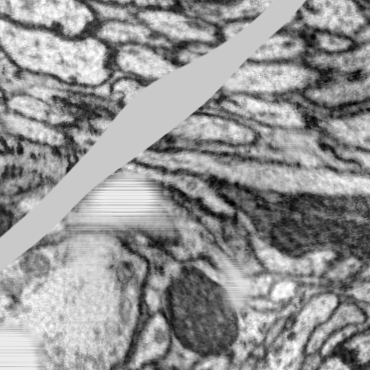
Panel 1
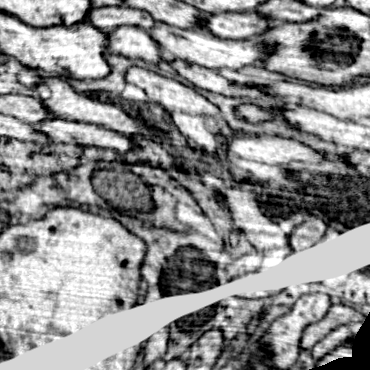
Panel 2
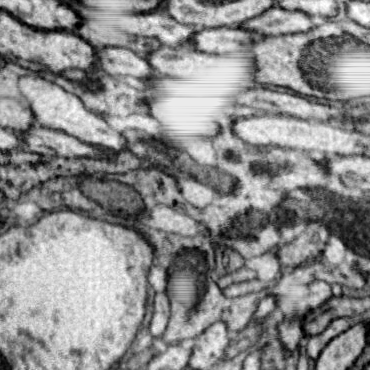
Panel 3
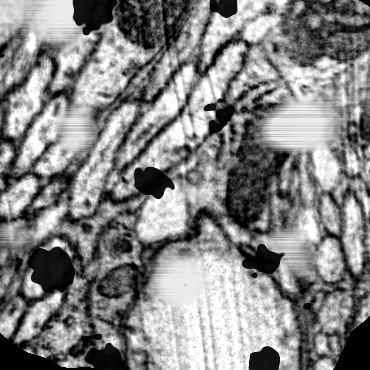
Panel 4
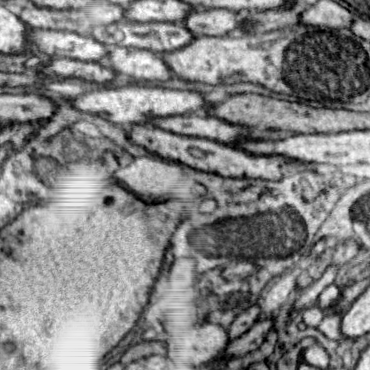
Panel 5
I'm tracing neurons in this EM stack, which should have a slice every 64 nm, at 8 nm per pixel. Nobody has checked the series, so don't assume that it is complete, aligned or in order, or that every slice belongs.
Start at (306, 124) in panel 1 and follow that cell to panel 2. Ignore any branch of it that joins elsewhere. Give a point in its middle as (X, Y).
(207, 78)

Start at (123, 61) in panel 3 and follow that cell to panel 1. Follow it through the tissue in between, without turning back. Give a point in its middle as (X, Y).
(149, 64)

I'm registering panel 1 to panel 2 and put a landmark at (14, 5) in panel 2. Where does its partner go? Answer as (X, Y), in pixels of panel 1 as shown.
(0, 3)

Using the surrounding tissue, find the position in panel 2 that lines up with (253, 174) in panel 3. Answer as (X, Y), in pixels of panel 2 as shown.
(246, 156)

